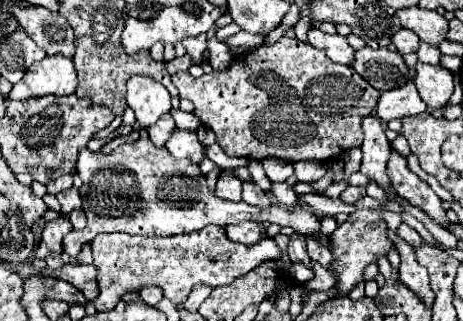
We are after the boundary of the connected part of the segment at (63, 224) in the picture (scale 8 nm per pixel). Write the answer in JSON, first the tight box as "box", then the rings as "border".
{"box":[36,215,72,259],"border":[[[60,215],[60,219],[46,223],[44,231],[42,231],[42,239],[40,245],[36,249],[36,257],[38,259],[46,259],[48,255],[62,255],[64,247],[62,247],[62,237],[72,231],[72,223],[66,215]]]}

